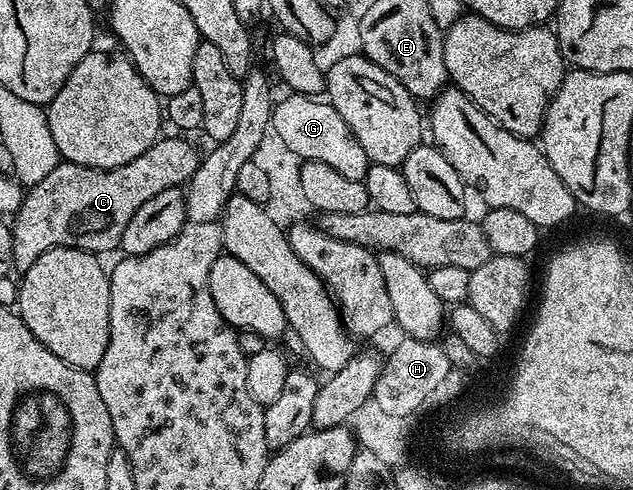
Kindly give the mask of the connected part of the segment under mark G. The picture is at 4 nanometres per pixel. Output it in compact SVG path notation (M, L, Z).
M286 94L283 100L281 97L274 106L272 132L299 161L324 162L324 166L340 170L344 178L365 181L371 166L368 154L364 154L360 142L356 142L356 134L348 130L344 118L340 118L325 99L297 94Z

